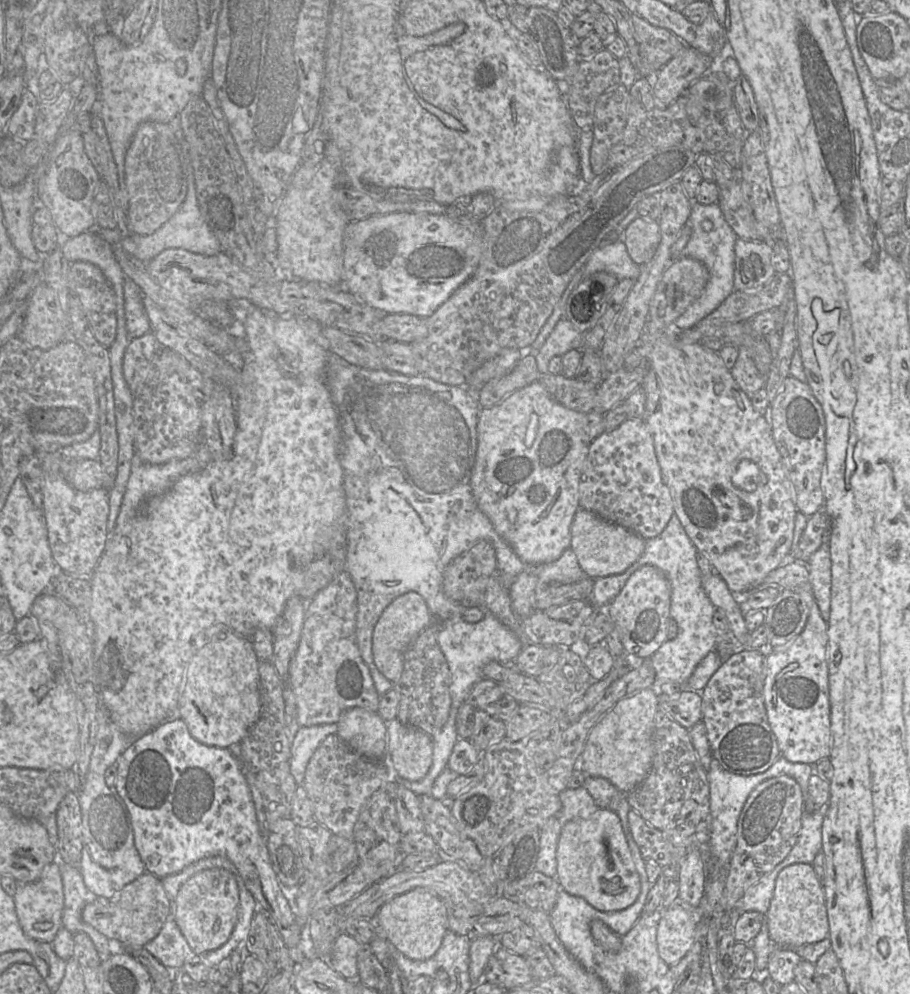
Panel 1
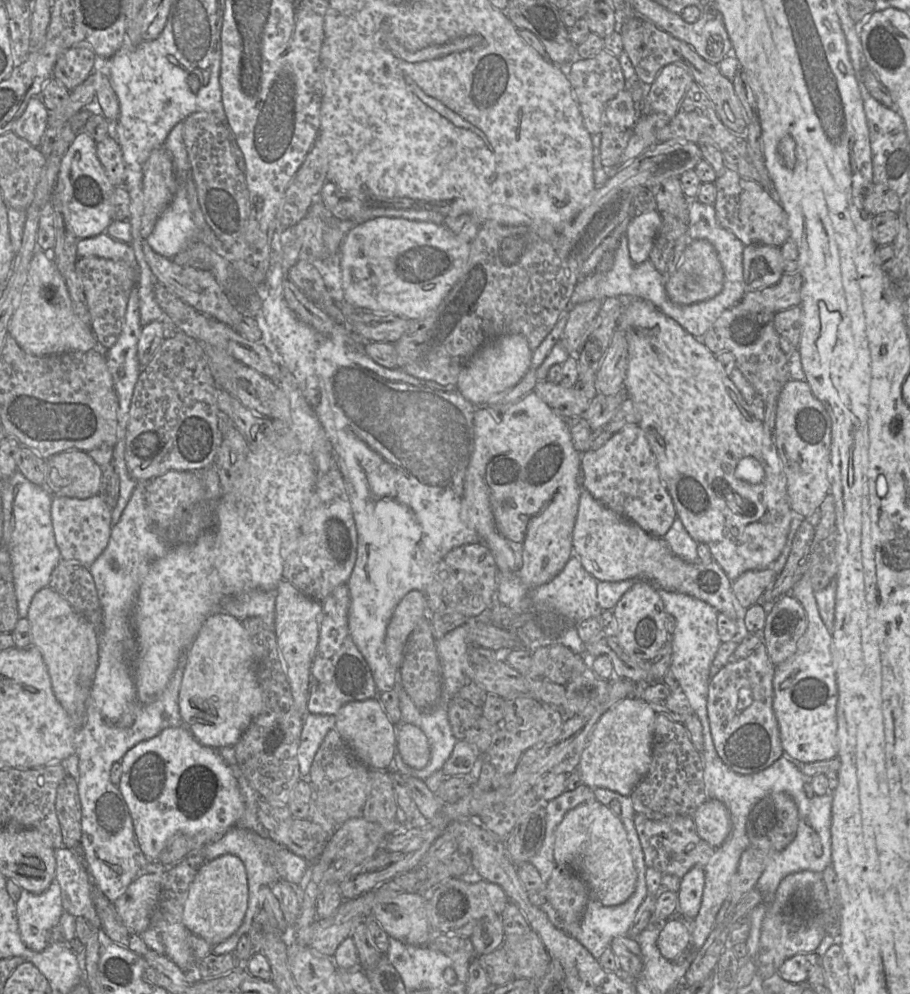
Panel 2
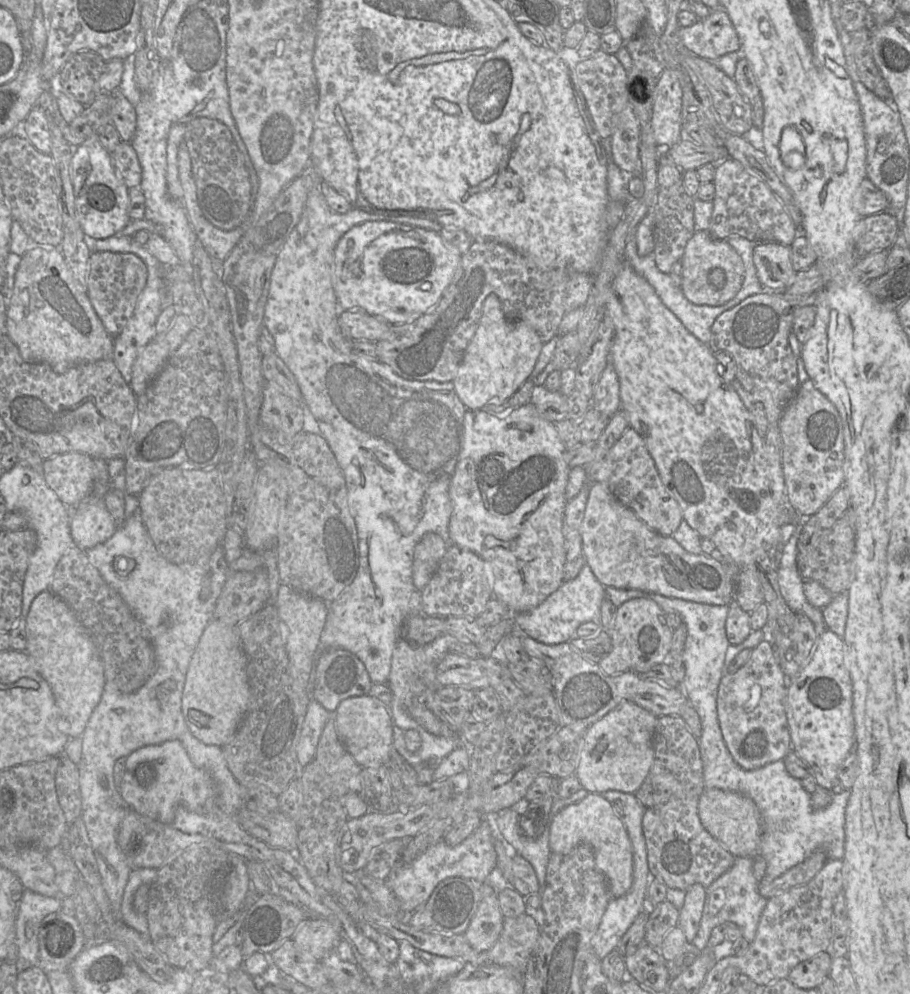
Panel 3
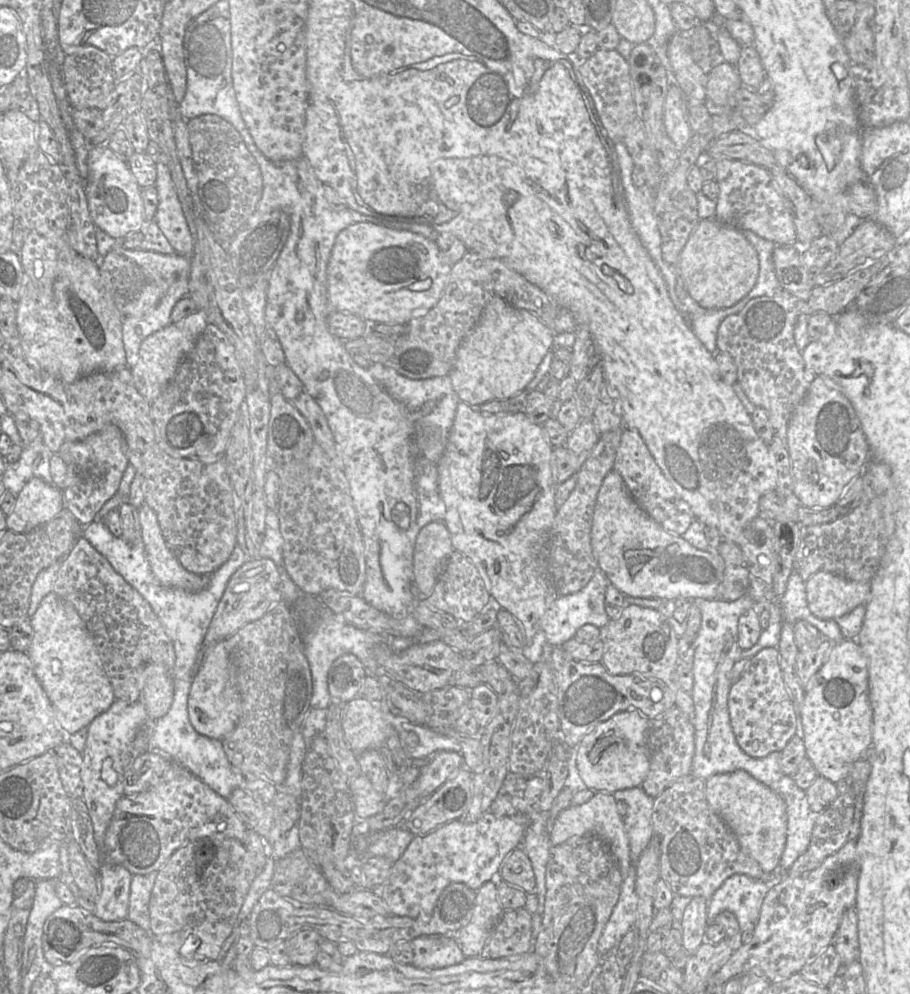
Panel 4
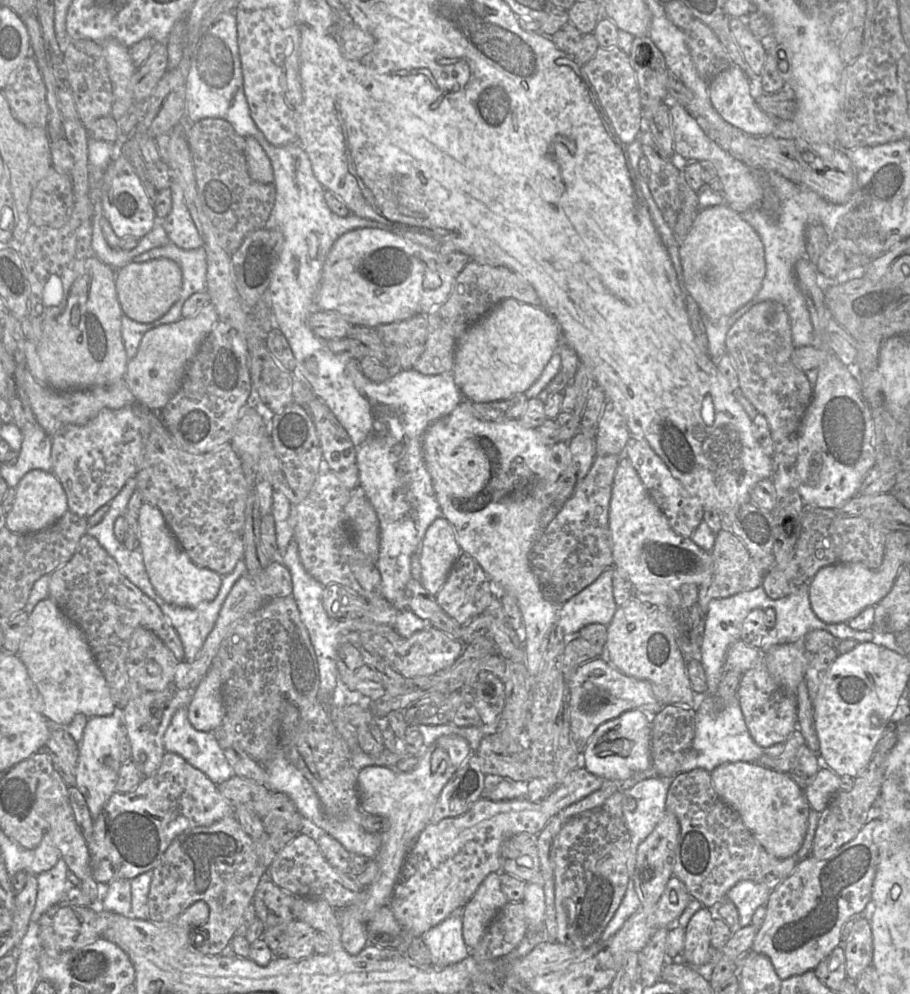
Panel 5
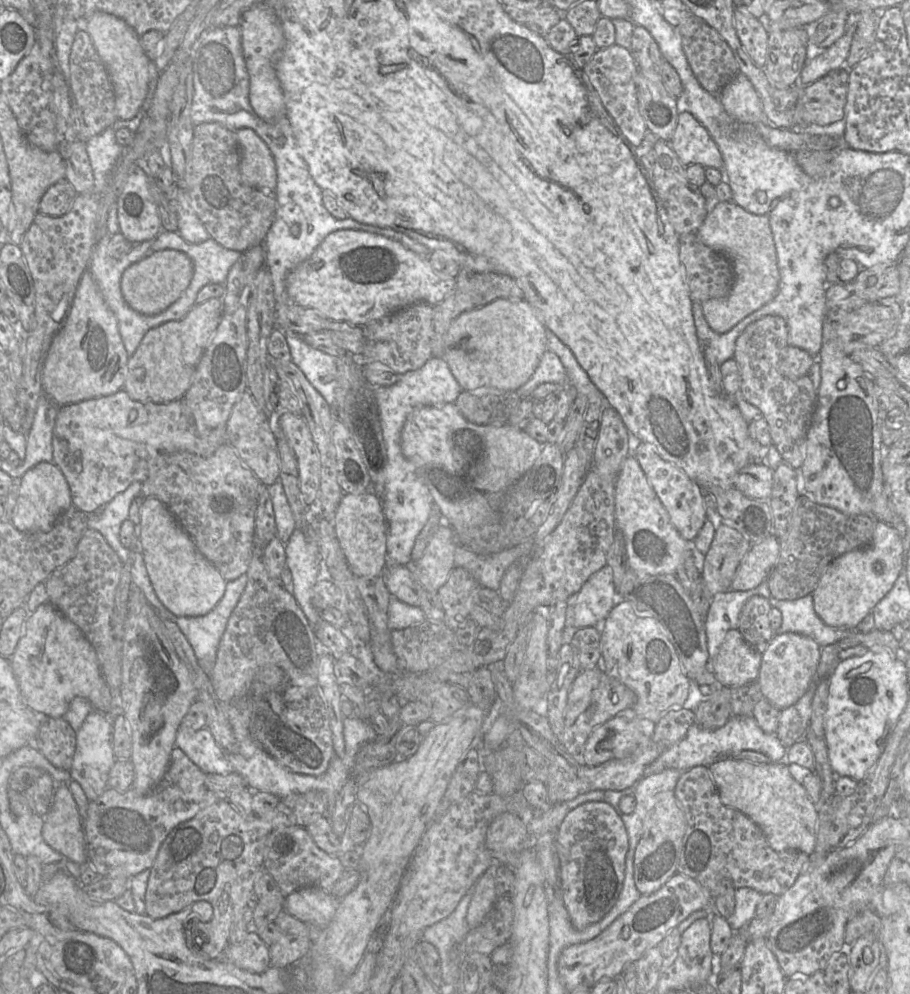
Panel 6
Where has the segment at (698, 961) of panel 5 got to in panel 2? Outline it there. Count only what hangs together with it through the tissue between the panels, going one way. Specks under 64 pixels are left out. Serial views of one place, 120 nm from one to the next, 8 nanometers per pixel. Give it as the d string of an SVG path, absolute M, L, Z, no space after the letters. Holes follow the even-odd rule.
M694 866L680 878L678 912L688 920L695 920L699 913L704 885L704 867Z

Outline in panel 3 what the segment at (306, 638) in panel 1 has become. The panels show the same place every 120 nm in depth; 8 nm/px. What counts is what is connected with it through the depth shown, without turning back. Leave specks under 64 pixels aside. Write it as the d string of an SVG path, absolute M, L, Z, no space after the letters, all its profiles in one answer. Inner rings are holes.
M329 648L320 654L316 662L312 700L335 713L345 699L369 695L372 685L365 665L356 655L341 648Z

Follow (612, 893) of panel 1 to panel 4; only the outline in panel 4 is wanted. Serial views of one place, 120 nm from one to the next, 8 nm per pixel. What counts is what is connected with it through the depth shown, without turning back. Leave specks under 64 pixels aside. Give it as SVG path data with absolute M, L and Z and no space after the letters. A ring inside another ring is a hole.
M596 792L593 797L582 805L570 805L559 813L550 830L551 845L559 845L576 837L594 834L602 838L609 846L615 858L622 878L626 878L631 865L630 847L624 829L623 817L617 810L617 801L612 793Z

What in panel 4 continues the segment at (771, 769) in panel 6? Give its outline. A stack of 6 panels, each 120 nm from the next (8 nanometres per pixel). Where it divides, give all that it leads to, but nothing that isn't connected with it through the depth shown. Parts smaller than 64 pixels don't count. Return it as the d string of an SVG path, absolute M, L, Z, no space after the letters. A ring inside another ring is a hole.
M744 770L716 774L706 781L706 800L737 838L742 850L756 860L764 872L776 873L787 839L784 800Z

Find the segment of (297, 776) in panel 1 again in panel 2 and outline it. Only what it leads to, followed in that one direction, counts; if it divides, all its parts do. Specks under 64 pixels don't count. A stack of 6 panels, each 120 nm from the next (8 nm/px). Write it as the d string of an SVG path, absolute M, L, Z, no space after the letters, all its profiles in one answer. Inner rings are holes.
M308 713L305 716L297 752L300 779L303 777L304 781L309 781L309 773L314 757L327 733L335 729L335 724L336 717L334 715Z

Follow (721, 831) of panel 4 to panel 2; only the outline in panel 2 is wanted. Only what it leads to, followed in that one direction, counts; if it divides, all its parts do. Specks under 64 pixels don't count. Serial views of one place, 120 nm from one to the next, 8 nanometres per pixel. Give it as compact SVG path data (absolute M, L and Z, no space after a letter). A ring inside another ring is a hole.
M636 814L634 824L646 866L662 874L682 878L694 866L705 867L716 850L699 837L693 816L667 817L654 821L643 814Z

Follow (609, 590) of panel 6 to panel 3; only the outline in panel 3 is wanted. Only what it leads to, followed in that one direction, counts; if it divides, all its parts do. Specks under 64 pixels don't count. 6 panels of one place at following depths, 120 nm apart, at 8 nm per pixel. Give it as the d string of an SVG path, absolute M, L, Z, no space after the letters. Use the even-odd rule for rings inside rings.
M585 564L576 578L564 581L540 605L532 610L514 614L521 633L544 644L568 643L576 636L577 628L585 622L600 623L601 605L605 598L605 587L598 581L591 568Z

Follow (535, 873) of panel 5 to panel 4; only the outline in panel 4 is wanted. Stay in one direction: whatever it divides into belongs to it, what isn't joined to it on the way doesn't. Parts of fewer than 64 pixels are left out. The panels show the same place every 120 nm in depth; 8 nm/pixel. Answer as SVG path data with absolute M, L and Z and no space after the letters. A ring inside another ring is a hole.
M520 846L504 858L499 873L504 881L518 886L526 893L534 892L536 888L536 879L531 861Z

